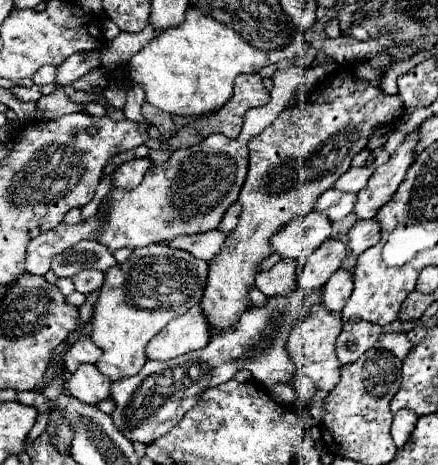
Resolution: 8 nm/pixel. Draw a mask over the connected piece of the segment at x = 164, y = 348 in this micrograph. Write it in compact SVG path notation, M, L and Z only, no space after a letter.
M200 306L190 308L186 314L168 322L146 346L148 360L172 360L176 356L204 348L210 342L210 328L200 312Z

